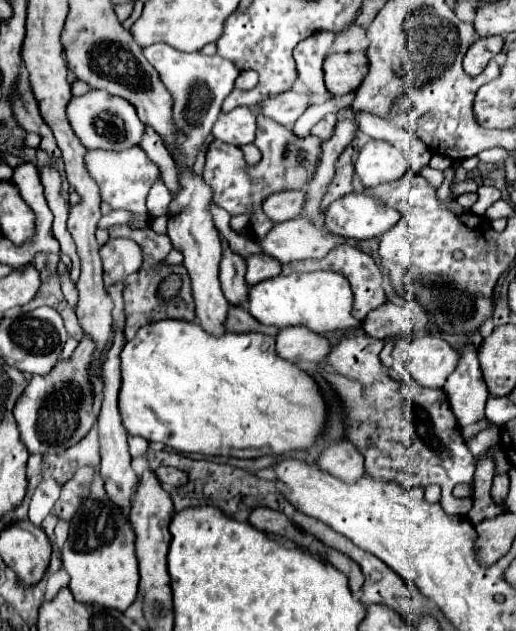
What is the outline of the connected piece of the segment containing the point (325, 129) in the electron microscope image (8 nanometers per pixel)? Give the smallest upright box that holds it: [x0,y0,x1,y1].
[311,114,337,140]

